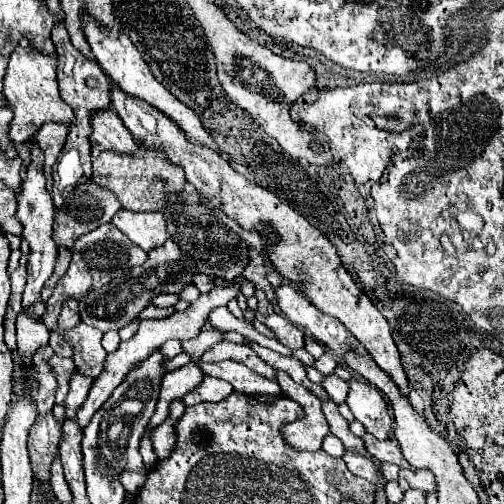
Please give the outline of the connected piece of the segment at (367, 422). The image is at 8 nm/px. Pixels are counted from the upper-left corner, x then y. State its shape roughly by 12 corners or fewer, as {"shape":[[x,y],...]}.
{"shape":[[349,380],[347,406],[375,438],[389,436],[389,406],[377,388]]}

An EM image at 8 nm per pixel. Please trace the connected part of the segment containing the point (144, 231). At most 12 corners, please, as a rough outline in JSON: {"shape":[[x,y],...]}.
{"shape":[[119,210],[111,220],[145,252],[171,236],[167,218]]}

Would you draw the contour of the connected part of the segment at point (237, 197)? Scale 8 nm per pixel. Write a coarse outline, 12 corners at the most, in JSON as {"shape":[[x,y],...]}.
{"shape":[[111,90],[133,138],[165,152],[271,264],[341,320],[401,394],[389,322],[335,246],[221,154]]}

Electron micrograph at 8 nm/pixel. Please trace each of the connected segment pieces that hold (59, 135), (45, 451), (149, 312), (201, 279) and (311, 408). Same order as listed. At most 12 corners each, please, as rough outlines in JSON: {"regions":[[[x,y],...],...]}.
{"regions":[[[49,122],[33,140],[45,154],[45,174],[51,174],[65,146],[69,128]],[[53,414],[39,416],[29,432],[33,474],[49,490],[49,466],[61,428]],[[147,306],[141,318],[167,318],[175,308]],[[203,273],[195,274],[194,283],[200,293],[214,287],[213,278]],[[279,370],[285,396],[299,402],[305,418],[283,428],[295,450],[319,450],[329,434],[321,400]]]}

